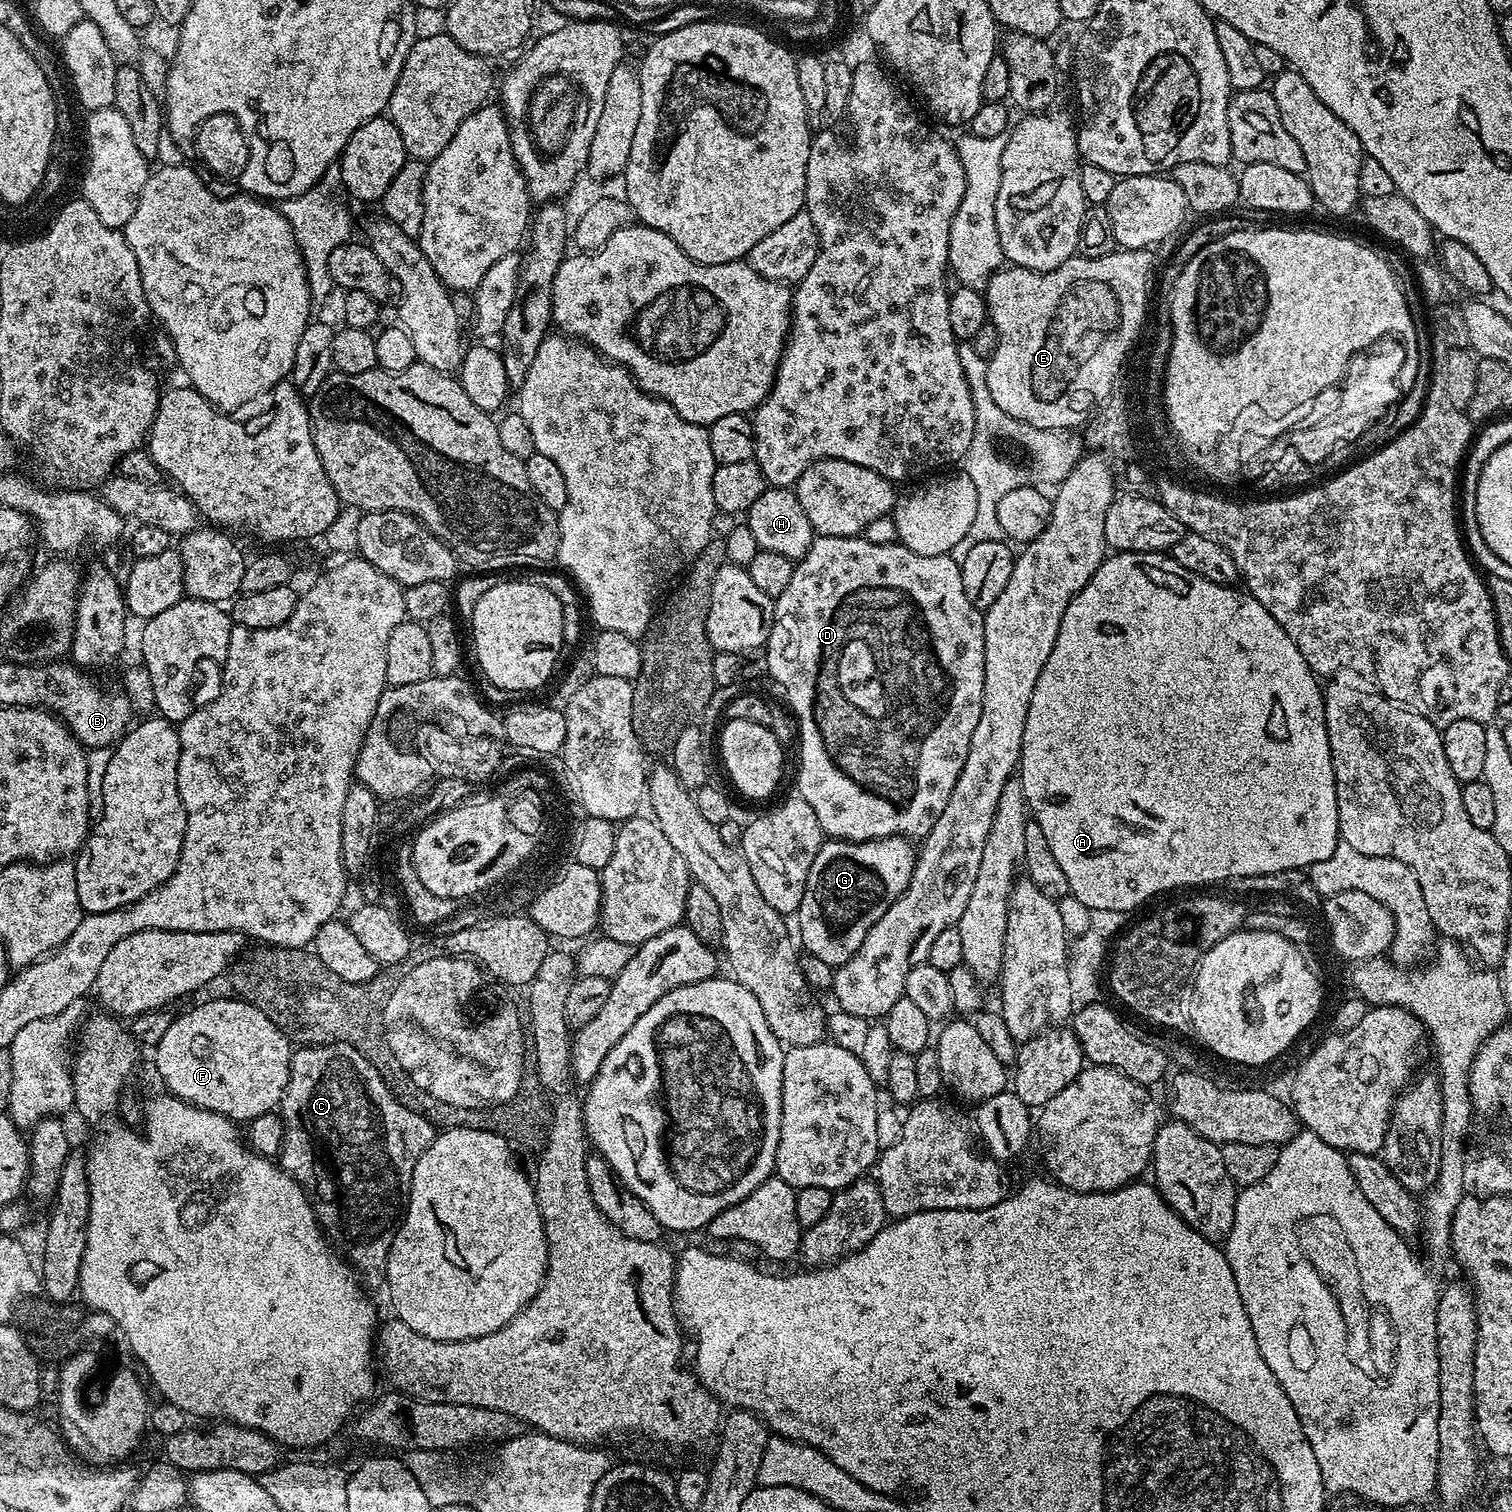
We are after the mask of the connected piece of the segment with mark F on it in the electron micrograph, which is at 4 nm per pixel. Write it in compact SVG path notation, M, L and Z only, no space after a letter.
M239 998L231 999L208 1000L173 1018L170 1030L162 1034L162 1042L158 1042L154 1049L156 1072L171 1095L193 1104L195 1108L217 1112L233 1122L250 1122L262 1114L279 1109L292 1073L294 1044L287 1033L255 1005Z

